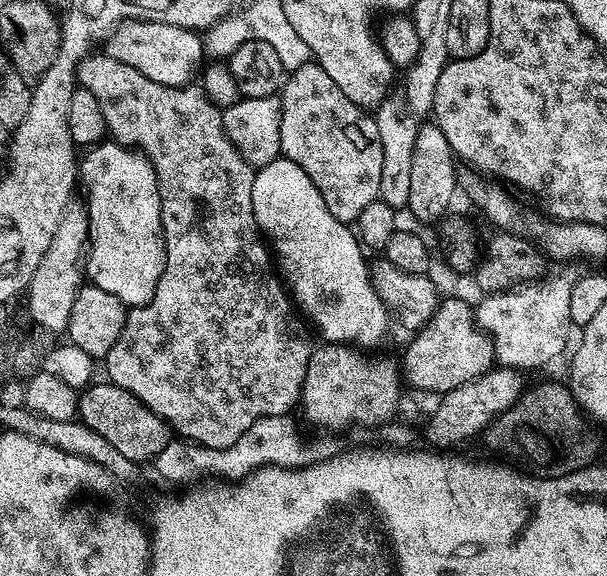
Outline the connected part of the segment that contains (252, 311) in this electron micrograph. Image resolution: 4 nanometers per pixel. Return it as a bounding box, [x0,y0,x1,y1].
[77,54,315,448]

